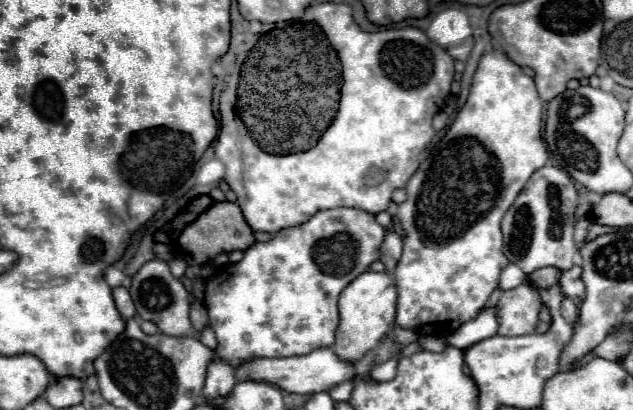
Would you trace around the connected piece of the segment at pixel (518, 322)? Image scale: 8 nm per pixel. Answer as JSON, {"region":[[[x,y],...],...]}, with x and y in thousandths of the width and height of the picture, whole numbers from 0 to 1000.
{"region":[[[828,688],[809,707],[799,707],[787,737],[790,751],[790,820],[825,820],[847,805],[853,727],[847,707]]]}

